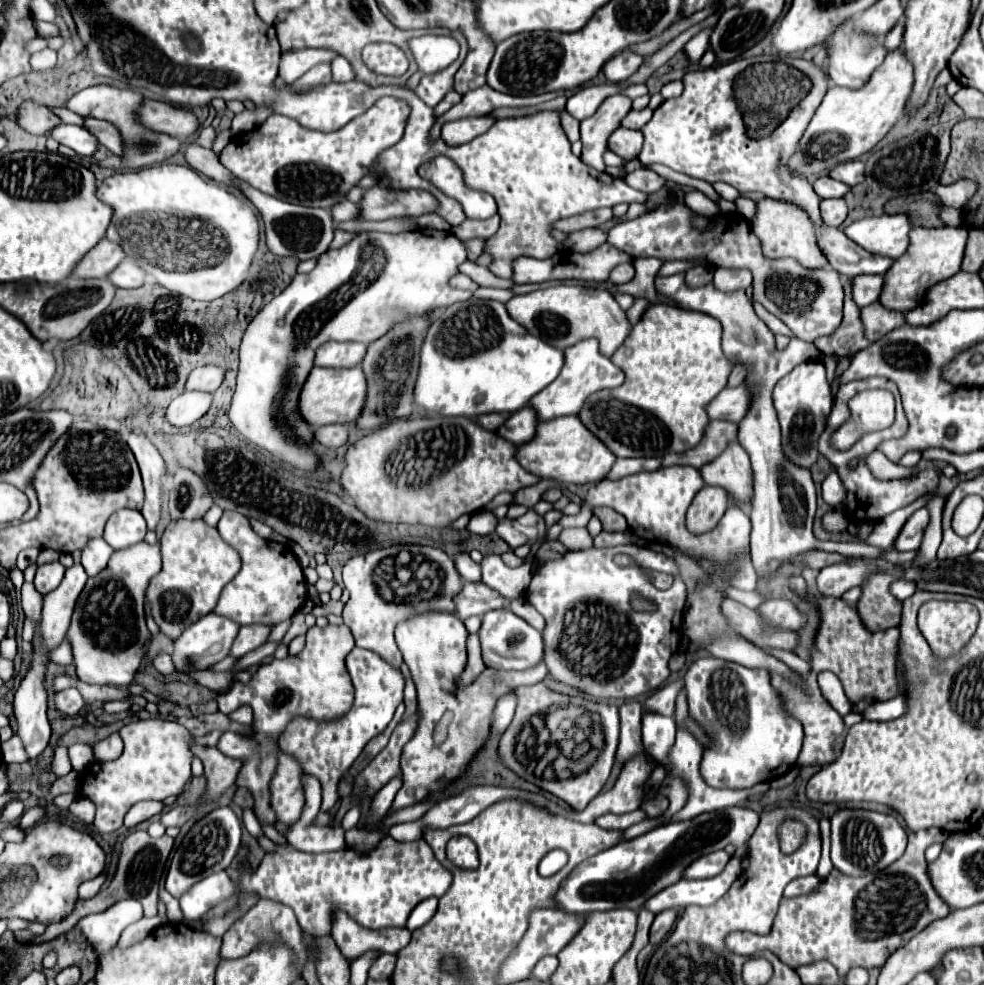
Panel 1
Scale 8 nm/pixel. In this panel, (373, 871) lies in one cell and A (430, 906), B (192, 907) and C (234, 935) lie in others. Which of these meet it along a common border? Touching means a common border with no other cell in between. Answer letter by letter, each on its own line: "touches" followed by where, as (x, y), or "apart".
A: touches (417, 904)
B: touches (222, 902)
C: touches (288, 906)

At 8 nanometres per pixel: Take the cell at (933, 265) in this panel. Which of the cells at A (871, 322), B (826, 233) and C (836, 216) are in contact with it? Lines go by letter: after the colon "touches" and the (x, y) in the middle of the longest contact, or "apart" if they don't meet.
A: touches (889, 308)
B: touches (887, 268)
C: apart

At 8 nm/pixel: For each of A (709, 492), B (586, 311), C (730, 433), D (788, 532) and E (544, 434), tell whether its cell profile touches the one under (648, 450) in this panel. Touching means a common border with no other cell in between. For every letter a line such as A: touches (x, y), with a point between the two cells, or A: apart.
A: apart
B: touches (622, 342)
C: touches (689, 448)
D: touches (720, 326)
E: touches (595, 436)

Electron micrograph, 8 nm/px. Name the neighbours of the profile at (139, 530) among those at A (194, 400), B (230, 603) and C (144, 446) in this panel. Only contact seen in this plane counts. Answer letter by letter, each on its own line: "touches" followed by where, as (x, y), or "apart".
A: apart
B: apart
C: touches (144, 519)

